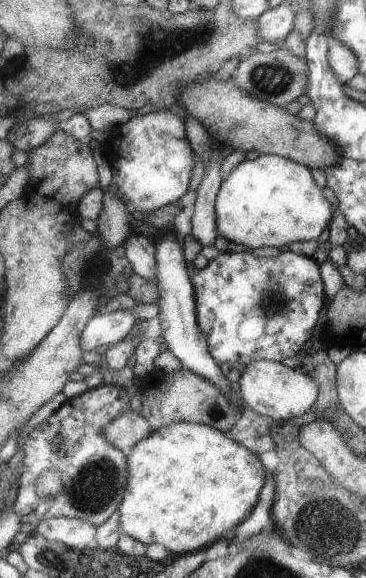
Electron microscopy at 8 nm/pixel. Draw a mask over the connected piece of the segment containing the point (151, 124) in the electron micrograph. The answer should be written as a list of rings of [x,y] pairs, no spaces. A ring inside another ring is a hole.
[[[178,102],[163,110],[135,115],[120,125],[119,140],[108,149],[113,167],[113,183],[132,218],[147,225],[145,218],[153,211],[177,204],[189,188],[197,154],[189,142],[185,118],[188,112]]]

